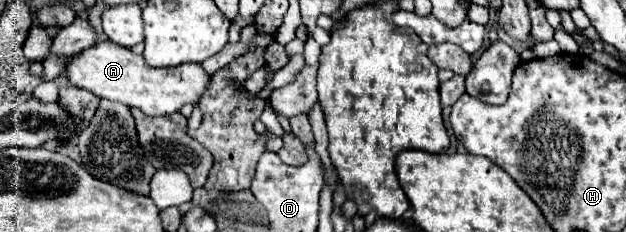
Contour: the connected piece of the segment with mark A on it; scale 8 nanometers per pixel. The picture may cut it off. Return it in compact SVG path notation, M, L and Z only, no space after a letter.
M99 42L65 62L65 76L71 86L85 88L99 98L121 102L129 108L139 108L149 116L167 116L181 110L183 104L199 100L209 86L209 76L201 66L177 66L173 70L149 68L143 56L133 54L129 48L121 48L113 42Z

